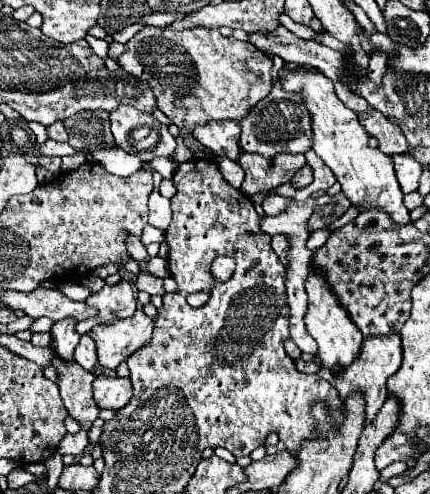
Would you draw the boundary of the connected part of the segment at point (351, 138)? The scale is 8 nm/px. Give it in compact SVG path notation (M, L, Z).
M289 73L283 81L285 91L301 91L307 109L313 119L313 151L323 159L323 163L335 173L337 181L341 183L341 191L349 197L351 205L365 211L365 209L385 209L395 225L407 225L409 211L403 205L403 191L395 179L393 161L381 149L369 147L369 135L359 125L357 115L347 109L339 97L335 95L333 81L329 81L323 73Z

